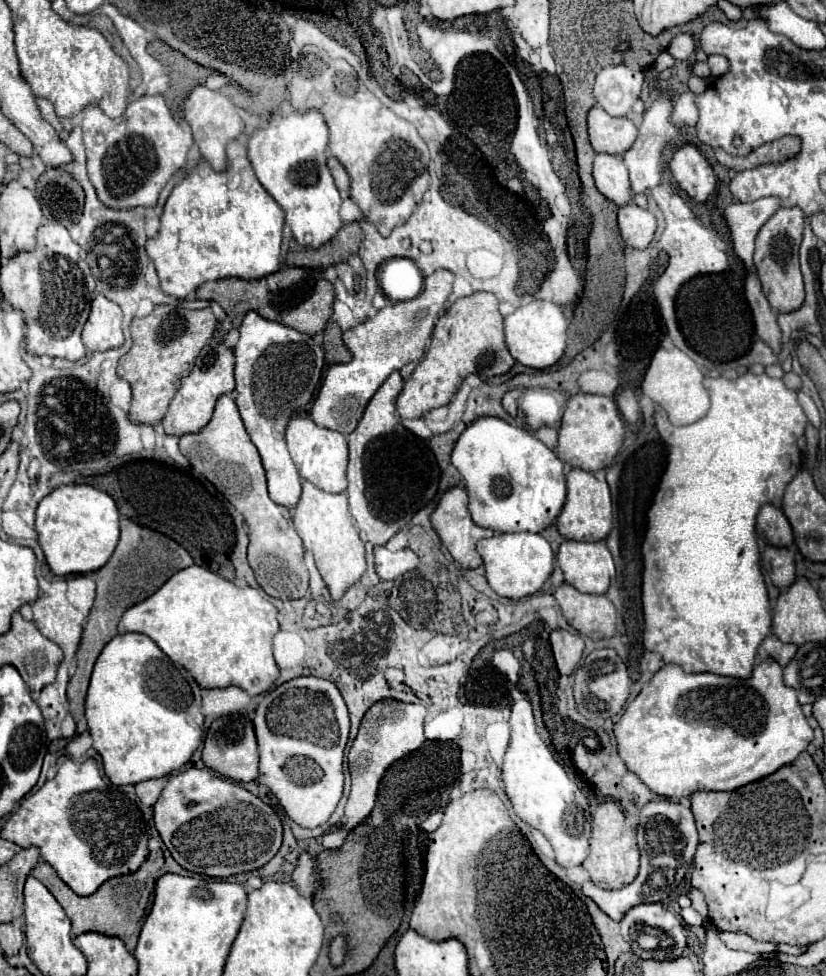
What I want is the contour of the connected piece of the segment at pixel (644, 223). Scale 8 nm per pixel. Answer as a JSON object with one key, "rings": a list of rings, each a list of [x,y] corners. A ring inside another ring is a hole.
{"rings":[[[628,203],[618,209],[618,227],[626,245],[646,249],[656,231],[656,217],[636,203]]]}

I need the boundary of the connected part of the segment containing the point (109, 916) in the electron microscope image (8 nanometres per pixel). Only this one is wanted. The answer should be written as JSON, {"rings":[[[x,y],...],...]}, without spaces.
{"rings":[[[152,851],[136,873],[108,879],[106,883],[102,883],[102,887],[94,895],[88,895],[88,897],[76,895],[56,875],[56,871],[44,859],[38,861],[38,865],[34,867],[32,875],[36,879],[40,879],[50,889],[50,893],[56,897],[56,901],[62,905],[62,909],[66,911],[66,915],[72,921],[72,935],[74,937],[82,935],[82,933],[88,933],[88,931],[96,931],[96,933],[102,933],[102,935],[110,935],[110,937],[122,939],[126,943],[128,951],[134,951],[134,947],[138,943],[140,927],[144,923],[144,911],[148,907],[148,899],[150,899],[150,893],[154,889],[156,877],[158,877],[158,869],[162,865],[164,865],[164,855],[160,851]]]}

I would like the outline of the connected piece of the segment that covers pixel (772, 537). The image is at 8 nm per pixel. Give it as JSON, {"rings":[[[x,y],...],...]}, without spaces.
{"rings":[[[770,503],[760,509],[758,519],[756,519],[756,531],[762,533],[762,539],[768,545],[790,547],[794,541],[792,527],[790,527],[784,511],[780,507],[770,505]]]}

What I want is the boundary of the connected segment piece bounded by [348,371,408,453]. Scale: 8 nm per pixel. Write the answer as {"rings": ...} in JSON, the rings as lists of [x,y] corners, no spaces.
{"rings":[[[394,371],[374,393],[358,427],[348,435],[350,453],[364,453],[366,445],[370,445],[380,433],[408,433],[396,413],[396,397],[402,391],[402,385],[404,379]]]}

